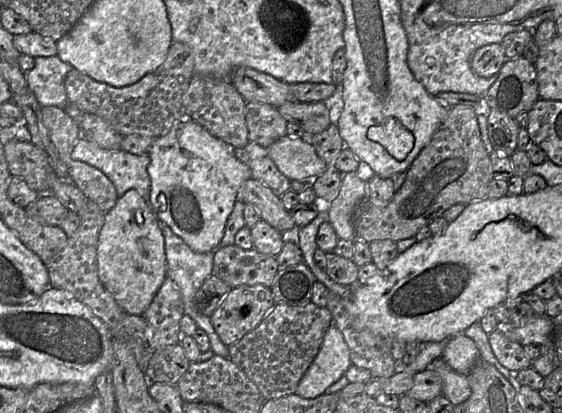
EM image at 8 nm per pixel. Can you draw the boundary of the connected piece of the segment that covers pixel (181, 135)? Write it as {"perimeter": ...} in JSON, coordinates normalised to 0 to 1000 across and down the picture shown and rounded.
{"perimeter":[[[335,278],[313,295],[292,327],[276,334],[265,368],[263,421],[269,436],[267,489],[281,528],[347,610],[381,610],[399,571],[404,533],[420,484],[427,482],[432,441],[447,431],[445,407],[427,390],[416,354],[377,327]]]}

